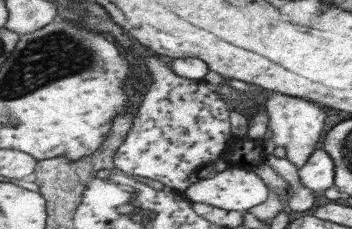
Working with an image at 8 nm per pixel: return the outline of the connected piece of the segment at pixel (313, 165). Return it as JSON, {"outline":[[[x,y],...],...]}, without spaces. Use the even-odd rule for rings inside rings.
{"outline":[[[323,146],[315,149],[304,168],[297,170],[303,185],[313,194],[322,194],[327,188],[334,186],[336,160]]]}

